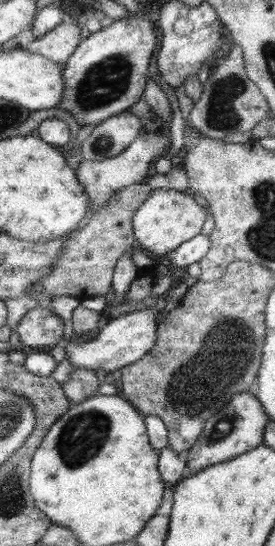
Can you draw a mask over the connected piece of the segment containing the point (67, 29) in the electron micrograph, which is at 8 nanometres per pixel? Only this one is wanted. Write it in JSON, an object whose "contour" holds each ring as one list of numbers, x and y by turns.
{"contour":[[62,22,45,35,31,41,25,50,44,55,47,59,64,65,82,42,80,28,78,25]]}

